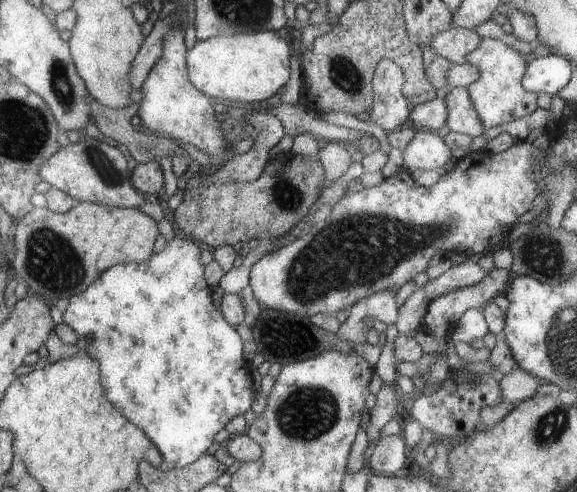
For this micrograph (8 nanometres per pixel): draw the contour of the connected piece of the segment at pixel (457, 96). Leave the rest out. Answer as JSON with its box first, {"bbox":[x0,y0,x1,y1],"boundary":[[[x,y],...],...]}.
{"bbox":[445,86,486,138],"boundary":[[[455,86],[445,95],[447,115],[446,125],[449,131],[465,133],[472,138],[486,130],[478,113],[470,100],[469,90],[463,86]]]}

